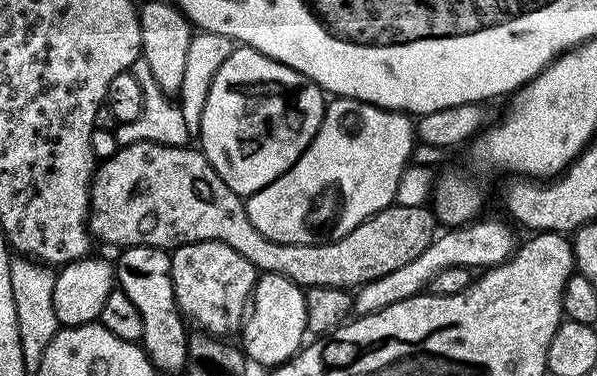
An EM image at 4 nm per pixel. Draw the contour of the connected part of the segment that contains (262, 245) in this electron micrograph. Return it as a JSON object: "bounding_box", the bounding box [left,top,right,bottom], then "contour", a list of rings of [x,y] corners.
{"bounding_box":[89,142,441,290],"contour":[[[134,142],[128,146],[118,147],[115,155],[100,161],[95,171],[95,176],[91,179],[91,212],[89,215],[89,225],[92,235],[94,235],[98,241],[100,238],[101,241],[108,242],[109,245],[115,246],[114,248],[156,246],[168,252],[174,250],[177,246],[193,244],[194,242],[224,242],[225,244],[229,244],[229,248],[233,248],[233,252],[241,252],[241,256],[245,256],[245,260],[249,260],[249,264],[253,264],[256,271],[280,274],[304,288],[309,286],[324,286],[325,288],[351,290],[352,288],[363,286],[367,282],[377,280],[381,276],[389,276],[389,272],[397,272],[397,268],[405,268],[405,264],[417,260],[417,256],[421,256],[421,252],[425,252],[425,248],[429,248],[429,244],[433,244],[433,240],[437,237],[437,231],[441,226],[439,219],[435,216],[434,209],[432,209],[430,205],[424,204],[422,206],[410,207],[395,202],[392,205],[386,206],[381,212],[374,214],[369,220],[357,224],[357,228],[353,228],[353,232],[341,236],[337,242],[310,242],[309,244],[277,244],[276,242],[270,242],[268,238],[261,236],[261,232],[257,232],[257,228],[253,228],[253,220],[249,220],[249,212],[247,211],[244,199],[240,197],[240,195],[235,194],[233,188],[229,188],[229,184],[225,184],[225,180],[221,180],[221,176],[213,168],[213,164],[209,164],[209,160],[203,155],[202,149],[189,149],[186,145],[163,146],[161,143]]]}

